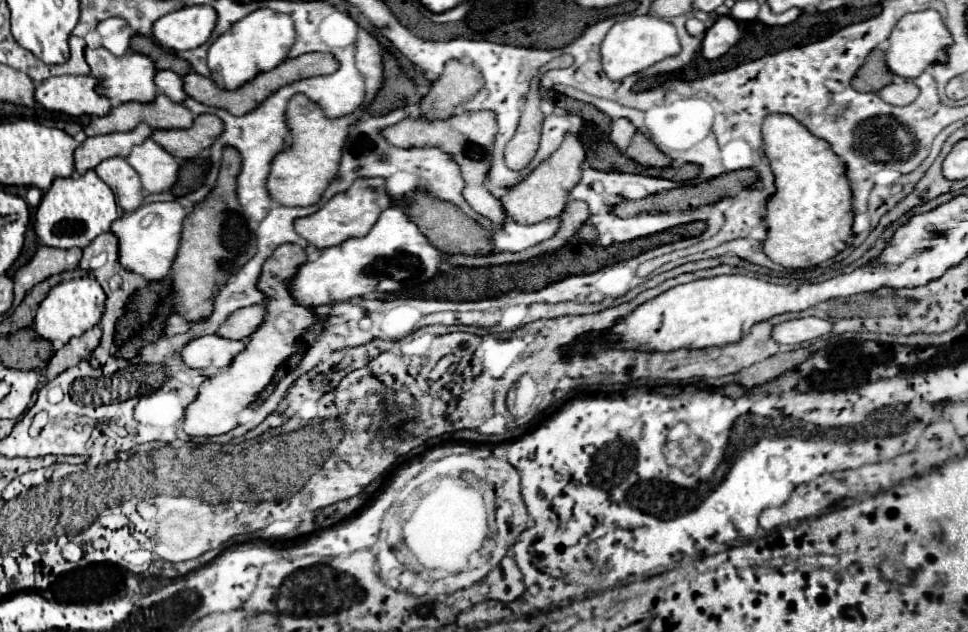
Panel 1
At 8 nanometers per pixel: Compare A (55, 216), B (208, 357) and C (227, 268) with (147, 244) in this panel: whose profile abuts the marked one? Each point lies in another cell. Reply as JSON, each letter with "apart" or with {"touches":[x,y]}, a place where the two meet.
{"A":{"touches":[114,220]},"B":"apart","C":{"touches":[178,244]}}

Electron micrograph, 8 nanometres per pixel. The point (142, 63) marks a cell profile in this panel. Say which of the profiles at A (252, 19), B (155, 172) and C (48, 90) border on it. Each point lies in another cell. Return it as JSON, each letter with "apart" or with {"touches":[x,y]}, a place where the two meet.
{"A":"apart","B":"apart","C":{"touches":[100,92]}}

